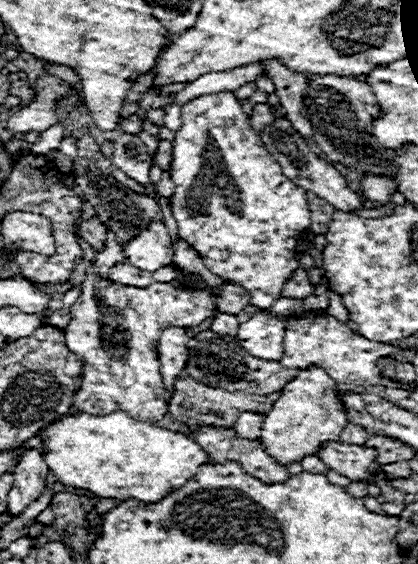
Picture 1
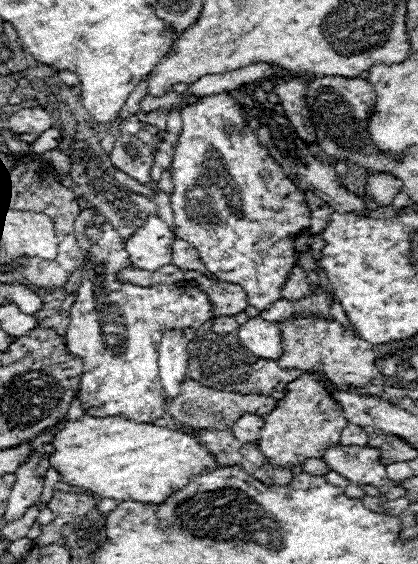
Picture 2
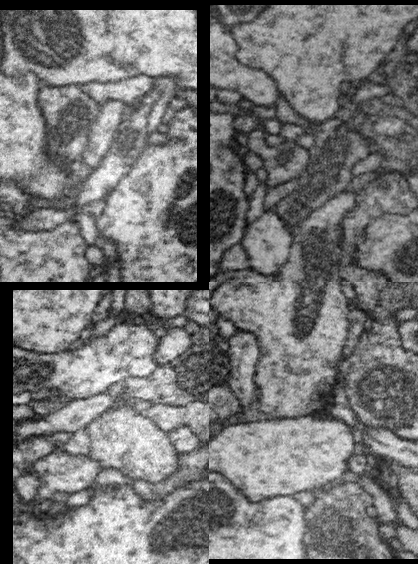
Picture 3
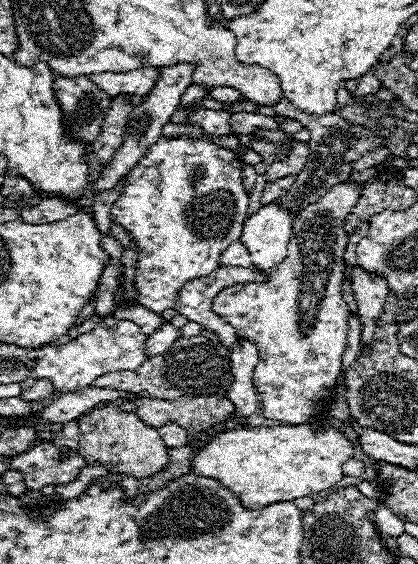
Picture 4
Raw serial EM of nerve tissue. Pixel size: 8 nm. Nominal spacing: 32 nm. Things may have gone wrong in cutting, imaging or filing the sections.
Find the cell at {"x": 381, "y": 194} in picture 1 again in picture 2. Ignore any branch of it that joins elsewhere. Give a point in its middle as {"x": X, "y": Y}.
{"x": 382, "y": 189}

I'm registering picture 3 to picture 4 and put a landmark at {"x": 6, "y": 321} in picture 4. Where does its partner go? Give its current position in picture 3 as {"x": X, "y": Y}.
{"x": 18, "y": 328}

